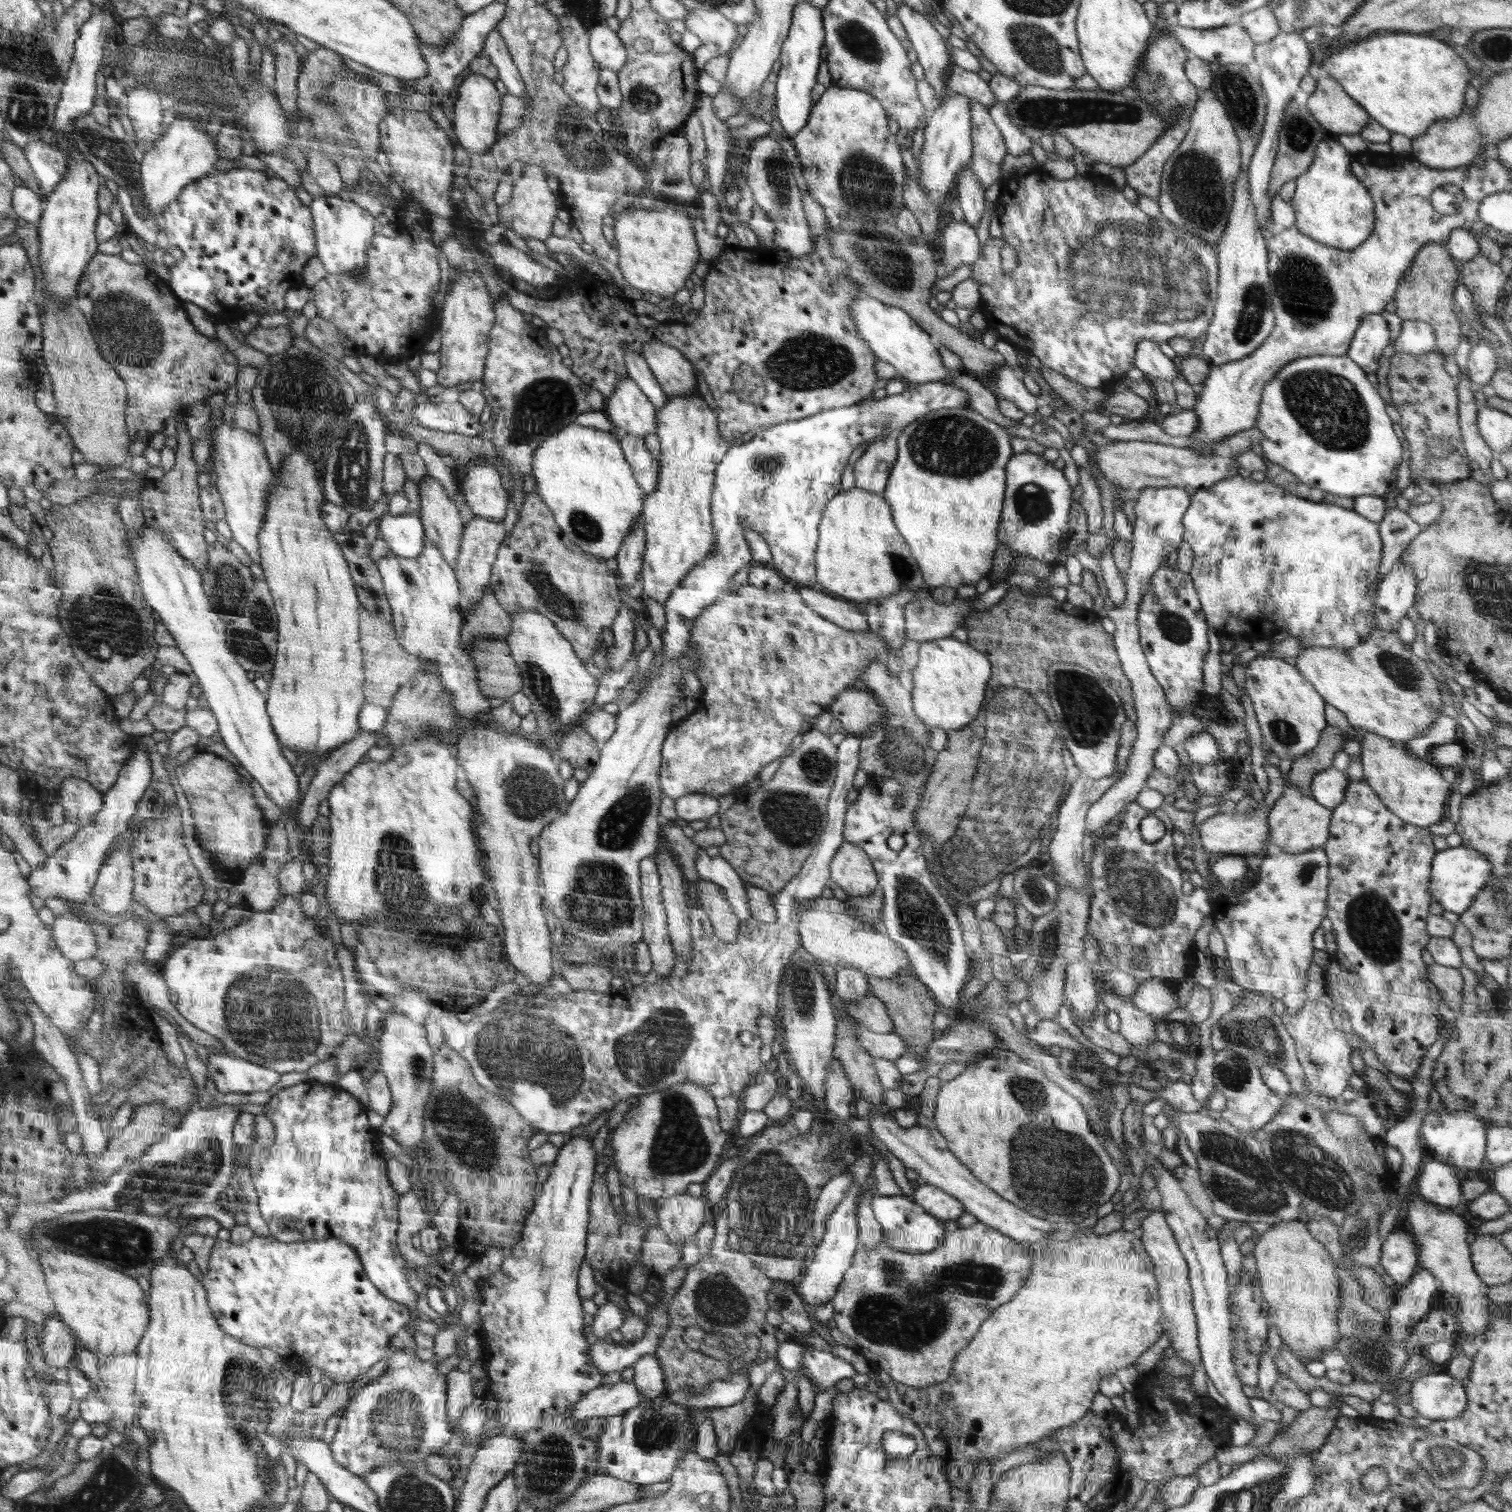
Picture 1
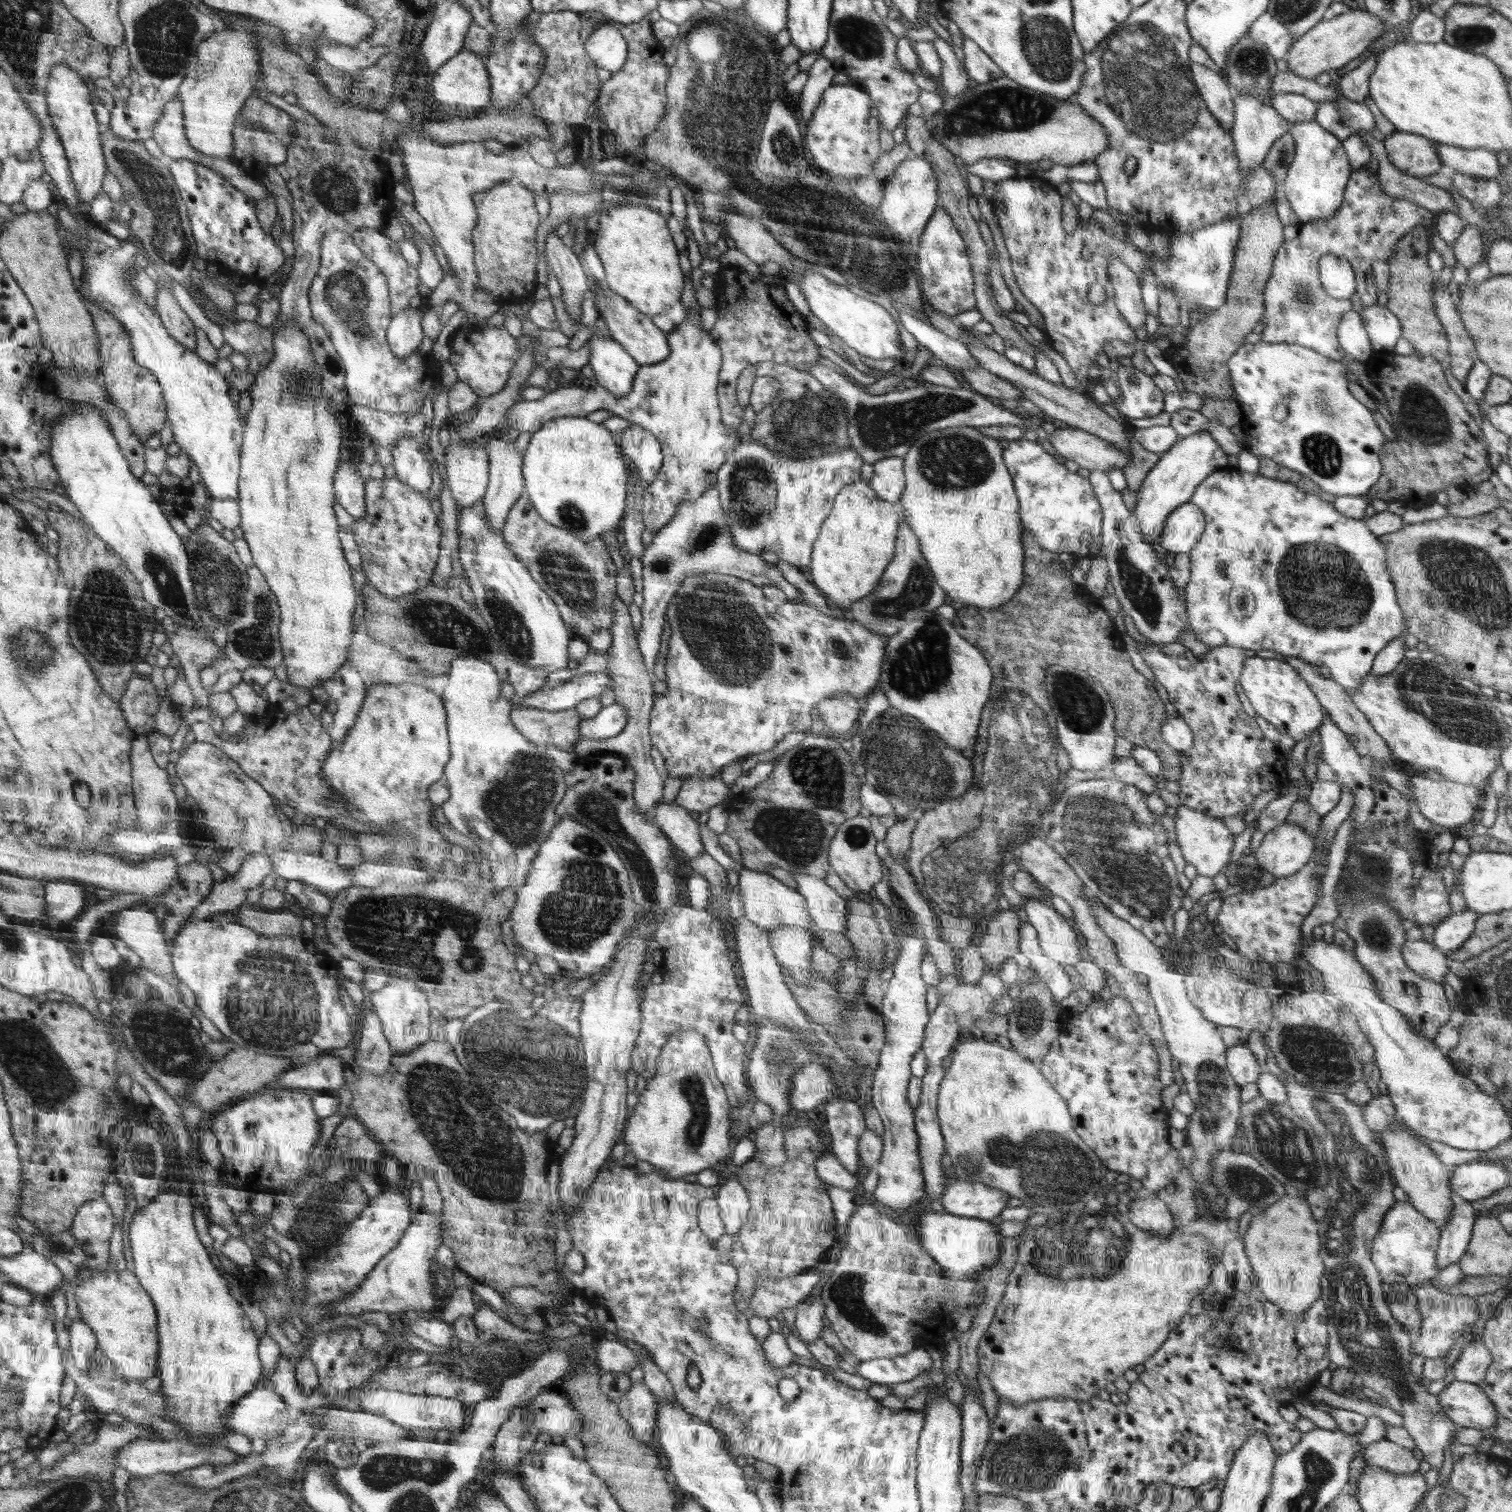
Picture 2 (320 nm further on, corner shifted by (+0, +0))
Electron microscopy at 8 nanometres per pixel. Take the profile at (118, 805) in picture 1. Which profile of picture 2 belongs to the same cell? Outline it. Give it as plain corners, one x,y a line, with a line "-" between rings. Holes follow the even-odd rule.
73,880
51,881
46,887
48,915
56,921
65,922
74,918
78,910
84,908
86,896
82,894
82,886

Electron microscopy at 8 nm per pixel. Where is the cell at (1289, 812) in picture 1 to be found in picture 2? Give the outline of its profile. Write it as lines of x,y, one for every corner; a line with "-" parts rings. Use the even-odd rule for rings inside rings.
1285,822
1266,834
1255,850
1255,858
1260,868
1282,878
1304,868
1314,852
1311,836
1295,822

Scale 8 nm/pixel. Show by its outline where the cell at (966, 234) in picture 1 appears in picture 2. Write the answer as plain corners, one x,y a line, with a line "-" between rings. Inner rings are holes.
940,208
925,226
921,234
921,249
918,253
918,268
921,270
921,287
925,297
923,300
937,311
946,313
950,317
972,310
976,303
976,284
973,282
972,263
965,245
964,236
953,222
952,216

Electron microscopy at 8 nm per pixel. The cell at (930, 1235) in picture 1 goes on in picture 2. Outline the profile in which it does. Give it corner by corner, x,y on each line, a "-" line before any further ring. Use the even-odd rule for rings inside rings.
934,1210
923,1213
916,1226
922,1235
922,1247
944,1269
944,1275
956,1281
978,1278
1000,1258
1002,1235
998,1226
979,1218
968,1218

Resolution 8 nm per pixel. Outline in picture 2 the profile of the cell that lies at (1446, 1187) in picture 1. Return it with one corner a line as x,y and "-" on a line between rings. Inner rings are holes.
1472,1161
1450,1168
1451,1189
1464,1200
1473,1202
1492,1196
1509,1186
1508,1169
1496,1161

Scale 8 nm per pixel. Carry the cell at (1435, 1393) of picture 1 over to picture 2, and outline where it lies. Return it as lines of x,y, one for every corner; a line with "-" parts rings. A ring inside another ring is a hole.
1454,1380
1437,1396
1442,1414
1458,1427
1480,1431
1496,1424
1496,1410
1477,1384

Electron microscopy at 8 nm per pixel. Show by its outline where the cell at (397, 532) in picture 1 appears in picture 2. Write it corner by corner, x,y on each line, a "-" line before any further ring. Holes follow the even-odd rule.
350,458
338,465
337,478
334,478
334,491
337,492
337,503
347,510
355,520
364,516
364,482
356,474
356,462
350,462

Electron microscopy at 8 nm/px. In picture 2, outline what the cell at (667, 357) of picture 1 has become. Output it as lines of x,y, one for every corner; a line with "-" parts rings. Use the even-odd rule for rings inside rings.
606,283
601,289
596,289
593,293
594,302
596,302
598,317
605,321
608,327
610,336
621,343
626,351
636,359
640,365
650,365
664,361
672,352
669,344
666,344
666,336
662,330
658,330
650,316
638,310
637,307
630,303
627,299
622,298
622,295
616,294
610,290

